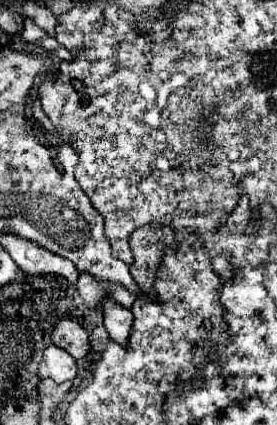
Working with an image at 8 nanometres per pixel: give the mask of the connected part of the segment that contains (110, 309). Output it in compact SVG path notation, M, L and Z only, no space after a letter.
M112 300L104 302L104 326L106 326L106 330L114 342L126 344L126 340L130 336L132 320L134 320L134 316L130 310L118 306Z

